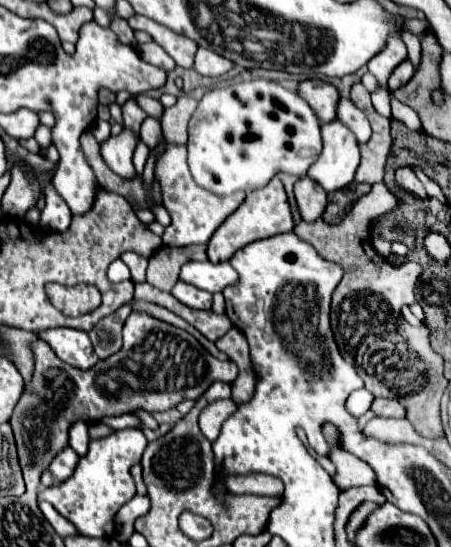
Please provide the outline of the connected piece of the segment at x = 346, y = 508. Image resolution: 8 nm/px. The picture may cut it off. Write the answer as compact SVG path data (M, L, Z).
M350 487L340 493L338 497L338 507L334 515L334 527L344 527L348 515L362 503L362 501L374 501L374 503L384 503L386 497L380 493L378 487Z

